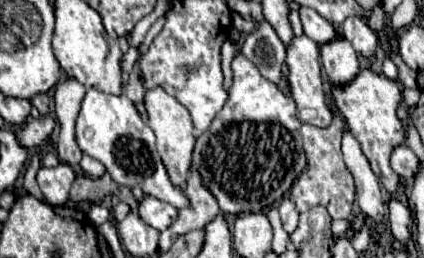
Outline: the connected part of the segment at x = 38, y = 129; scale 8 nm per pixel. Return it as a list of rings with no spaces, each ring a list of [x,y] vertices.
[[[43,115],[39,119],[31,119],[29,123],[25,123],[23,129],[17,131],[17,137],[19,137],[21,145],[25,145],[27,149],[33,149],[51,135],[53,127],[55,127],[53,115]]]

